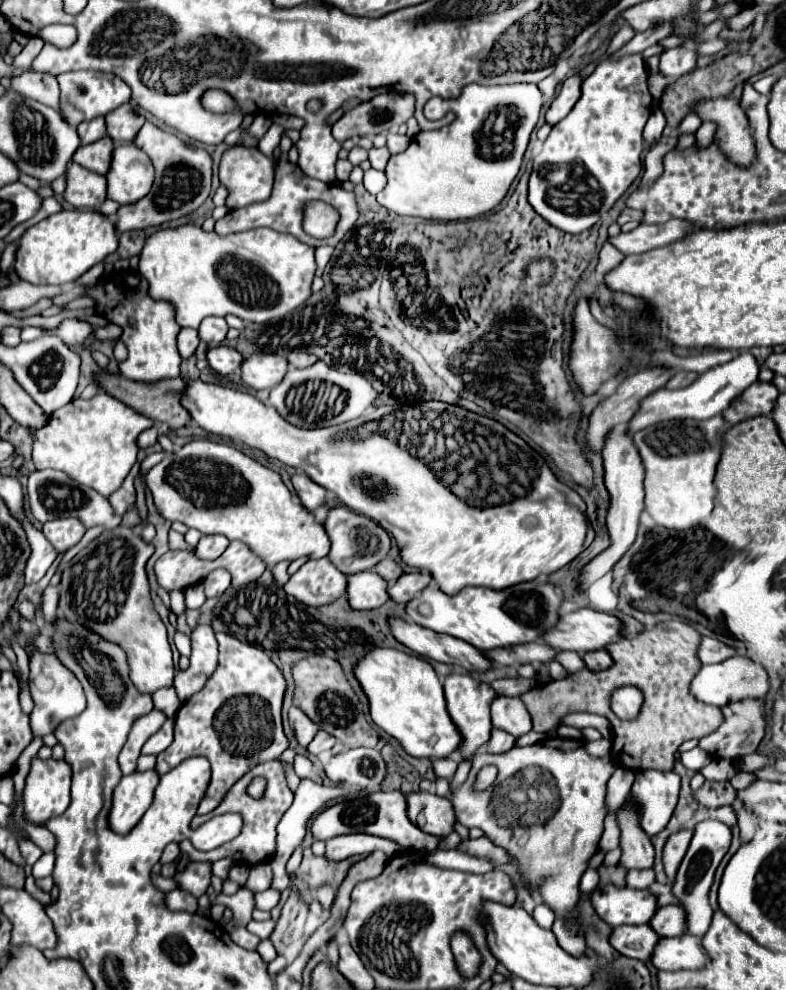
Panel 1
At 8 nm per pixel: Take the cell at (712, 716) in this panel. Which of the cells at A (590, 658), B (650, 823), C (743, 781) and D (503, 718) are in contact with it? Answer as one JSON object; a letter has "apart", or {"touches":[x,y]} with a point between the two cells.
{"A":{"touches":[604,668]},"B":{"touches":[654,769]},"C":"apart","D":{"touches":[527,711]}}

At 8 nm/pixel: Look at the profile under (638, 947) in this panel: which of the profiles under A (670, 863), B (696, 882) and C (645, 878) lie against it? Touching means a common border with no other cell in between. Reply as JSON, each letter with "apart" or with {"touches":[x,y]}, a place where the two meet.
{"A":"apart","B":"apart","C":"apart"}

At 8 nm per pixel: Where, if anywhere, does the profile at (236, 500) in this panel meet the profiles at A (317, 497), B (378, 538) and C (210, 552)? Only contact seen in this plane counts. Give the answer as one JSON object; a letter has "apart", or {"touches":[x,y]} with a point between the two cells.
{"A":{"touches":[302,506]},"B":{"touches":[327,537]},"C":{"touches":[219,534]}}

